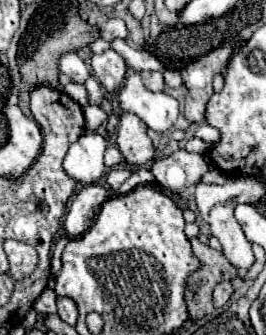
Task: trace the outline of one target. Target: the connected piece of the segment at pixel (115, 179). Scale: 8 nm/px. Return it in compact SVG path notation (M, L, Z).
M118 165L118 167L110 169L110 173L108 173L108 185L114 187L114 189L118 189L118 185L122 185L130 175L132 175L132 171L128 167Z

